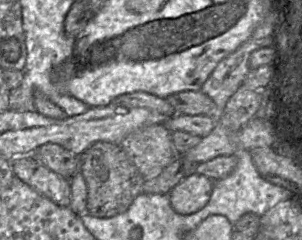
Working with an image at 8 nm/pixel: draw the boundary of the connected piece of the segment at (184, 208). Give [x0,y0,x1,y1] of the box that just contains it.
[168,174,214,215]

